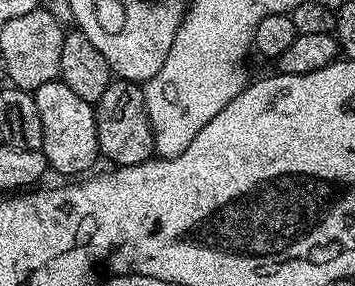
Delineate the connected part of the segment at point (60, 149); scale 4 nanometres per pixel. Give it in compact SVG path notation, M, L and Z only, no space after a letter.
M60 80L43 84L32 91L32 96L35 108L39 108L39 120L43 123L40 150L49 162L50 171L54 175L69 174L65 176L81 176L92 171L93 161L99 158L94 103L83 100L83 96L75 96L75 92L71 92L71 88L67 88L67 84Z

